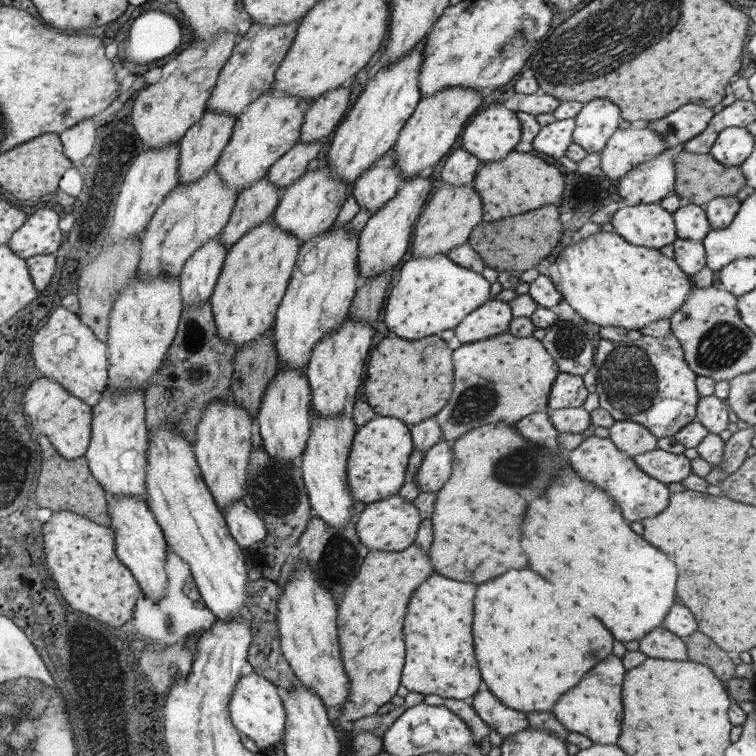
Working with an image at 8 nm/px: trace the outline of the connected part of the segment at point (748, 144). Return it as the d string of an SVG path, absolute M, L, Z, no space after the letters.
M730 127L718 135L709 153L727 167L740 167L755 149L753 134L744 127Z

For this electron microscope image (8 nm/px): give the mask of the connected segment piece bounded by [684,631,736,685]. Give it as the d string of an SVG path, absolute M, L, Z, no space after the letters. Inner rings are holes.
M696 631L684 641L688 658L709 666L720 682L726 685L728 680L735 677L736 665L732 661L732 655L722 650L709 636Z

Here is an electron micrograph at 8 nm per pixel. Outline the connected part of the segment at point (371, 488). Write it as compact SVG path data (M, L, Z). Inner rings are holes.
M375 415L370 422L358 428L347 461L348 490L351 490L352 498L356 502L364 502L366 505L375 503L396 495L396 492L403 488L402 484L404 484L404 472L406 472L406 466L408 466L408 458L412 454L412 448L415 447L412 446L412 439L407 423L397 418Z

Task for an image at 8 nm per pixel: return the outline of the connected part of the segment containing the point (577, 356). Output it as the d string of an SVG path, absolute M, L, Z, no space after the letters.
M557 319L545 332L544 348L554 358L560 373L583 377L593 370L595 339L587 336L577 323Z

